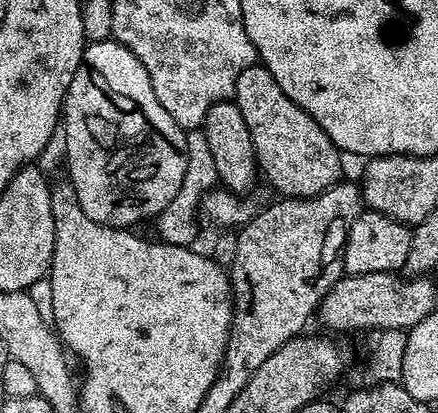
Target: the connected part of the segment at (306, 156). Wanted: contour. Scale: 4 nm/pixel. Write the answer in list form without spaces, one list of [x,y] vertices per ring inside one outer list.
[[[255,62],[236,78],[232,99],[244,118],[244,126],[248,126],[261,175],[266,175],[267,182],[278,194],[286,198],[318,196],[343,179],[343,153],[338,151],[332,138],[324,134],[322,127],[280,90],[276,78],[272,78],[261,63]]]

